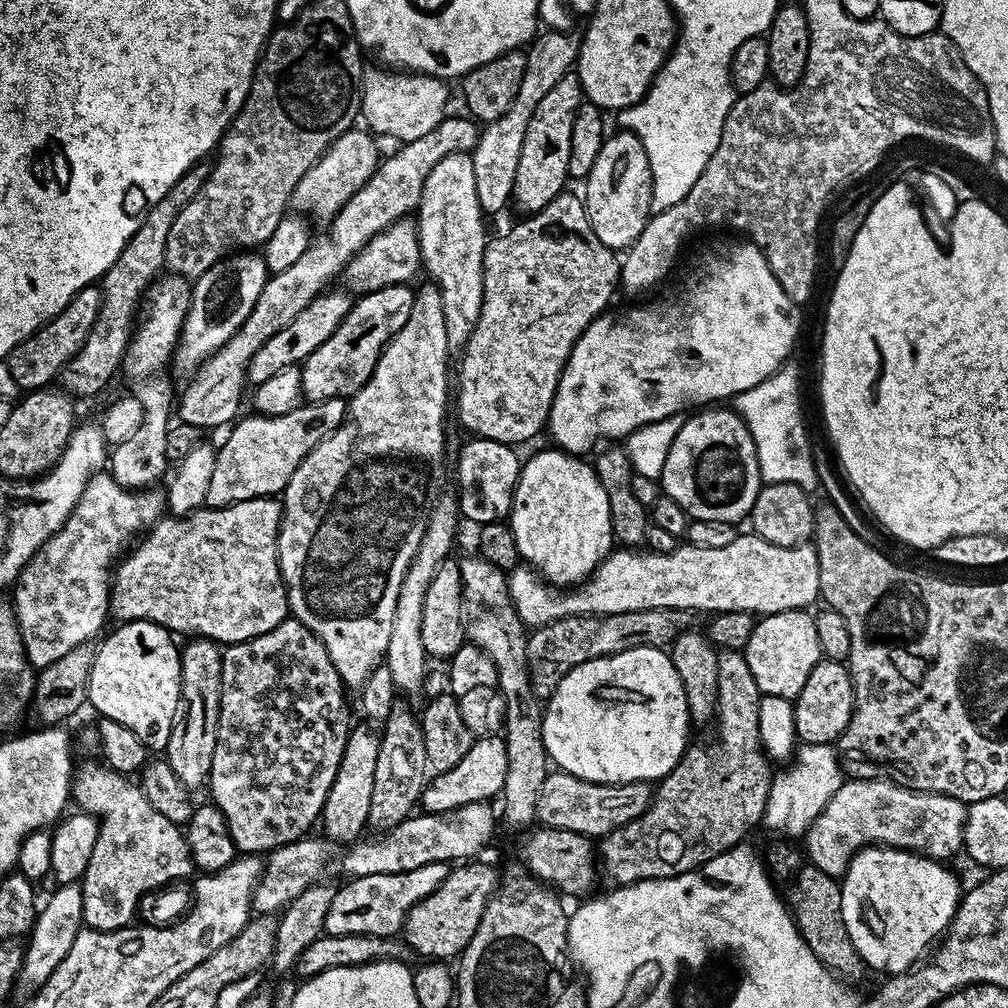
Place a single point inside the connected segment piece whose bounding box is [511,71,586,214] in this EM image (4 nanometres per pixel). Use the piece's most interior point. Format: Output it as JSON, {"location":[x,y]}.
{"location":[543,169]}

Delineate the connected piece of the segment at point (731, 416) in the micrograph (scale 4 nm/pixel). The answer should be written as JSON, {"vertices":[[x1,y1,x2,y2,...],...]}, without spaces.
{"vertices":[[708,406,693,411,685,419,682,430,678,430,678,438,674,438,670,454,666,454,659,482,663,495,674,498,674,502,678,502,678,506,682,506,684,513,692,520,739,525,740,519,751,513,754,498,762,487,758,454,746,422,728,406]]}

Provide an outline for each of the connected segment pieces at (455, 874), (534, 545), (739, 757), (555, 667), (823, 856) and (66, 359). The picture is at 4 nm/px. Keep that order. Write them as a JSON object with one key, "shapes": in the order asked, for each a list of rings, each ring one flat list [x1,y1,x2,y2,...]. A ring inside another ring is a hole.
{"shapes":[[[464,862,453,867,448,877,426,898,422,898,404,920,402,939,413,953,420,958,431,958,436,962,448,962,459,957,465,946,474,938,474,930,478,930,478,922,486,910,488,901,497,891,498,872,488,864,480,862]],[[548,446,545,452,536,452,529,460,523,461,512,495,510,523,521,561,533,569,541,580,561,590,583,584,614,550,610,501,606,499,606,490,602,490,602,482,596,476,593,465,584,460,587,459]],[[721,651,718,660,718,696,714,727,716,741,713,744,696,744,685,751,684,757,671,774,659,781,654,799,640,817,615,828,598,844,598,860,602,872,613,880,613,885,627,886,640,880,665,880,695,872,718,854,737,847,740,840,755,824,764,818,768,795,772,789,773,765,764,750,760,737,760,697,758,682,746,663,743,652]],[[655,608,609,616,567,616,535,629,528,637,528,673,534,694,537,698,551,696,561,678,582,662,635,648,667,649,680,633,693,627,692,619,693,613,682,608]],[[848,778,838,794,826,802,822,814,814,818,802,844,805,844,803,847,810,864,835,878,843,877,854,854,859,853,856,851,867,844,885,844,888,850,904,848,907,852,919,852,931,860,948,862,956,851,959,853,963,849,967,817,968,809,958,798,937,792,910,790,891,778]],[[89,286,78,290,78,294,74,294,74,298,68,305,62,309,54,319,47,320,37,332,33,332,30,336,25,336,22,343,14,346,14,350,8,353,6,363,10,374,14,374,14,382,18,382,21,390,44,390,49,387,48,384,59,377,60,371,70,362,70,358,74,358,74,354,78,354,78,350,82,350,82,346,86,342,86,338,90,338,90,330,94,330,94,322,98,318,98,310,102,310,103,291,99,287]]]}

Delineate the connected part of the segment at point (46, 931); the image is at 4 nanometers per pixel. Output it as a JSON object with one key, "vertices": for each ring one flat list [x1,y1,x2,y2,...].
{"vertices":[[79,883,61,884,56,890,45,904,43,901,36,917,36,924,26,940,18,984,20,988,24,987,28,994,39,992,41,986,50,978,50,974,58,970,58,962,62,962,62,958,70,954,70,946,74,946,74,938,84,924,83,887]]}

